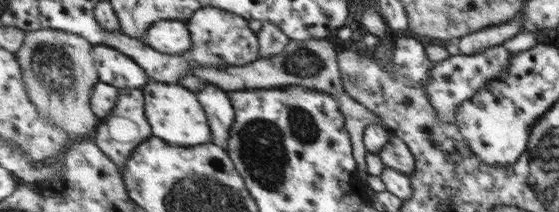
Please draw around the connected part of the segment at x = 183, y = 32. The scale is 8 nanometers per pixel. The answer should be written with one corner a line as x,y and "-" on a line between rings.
161,20
147,32
146,44
166,54
182,55
193,45
192,33
187,21

